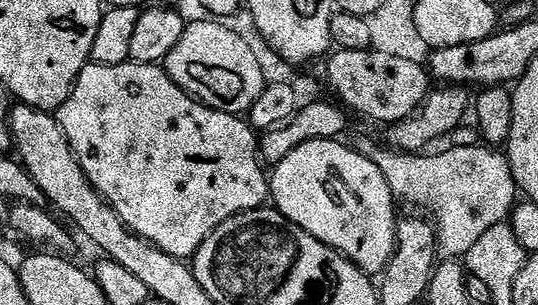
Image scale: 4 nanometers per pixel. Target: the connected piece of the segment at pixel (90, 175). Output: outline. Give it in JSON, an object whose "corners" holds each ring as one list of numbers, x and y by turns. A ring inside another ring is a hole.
{"corners":[[89,63,81,71,69,99,57,111,59,126,65,131,71,150,81,163,89,183,111,204,113,211,129,226,138,237,144,237,150,245,156,245,161,251,180,259,194,258,195,253,205,243,205,239,221,223,239,213,247,213,251,209,262,209,269,201,269,173,261,156,261,137,251,128,250,120,234,113,222,113,202,105,194,97,190,97,180,85,167,73,166,68,159,65,96,65]]}

